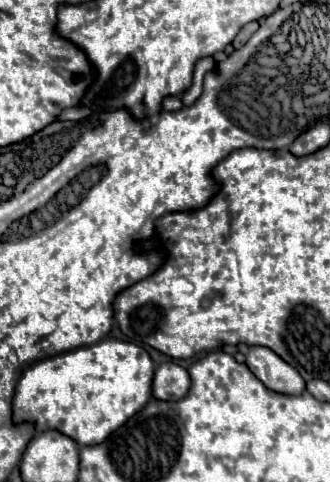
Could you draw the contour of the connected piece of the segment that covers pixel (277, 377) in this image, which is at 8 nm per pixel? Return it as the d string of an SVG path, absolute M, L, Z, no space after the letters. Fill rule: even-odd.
M250 347L246 365L266 389L282 395L300 395L306 389L306 381L300 377L300 373L268 347Z

